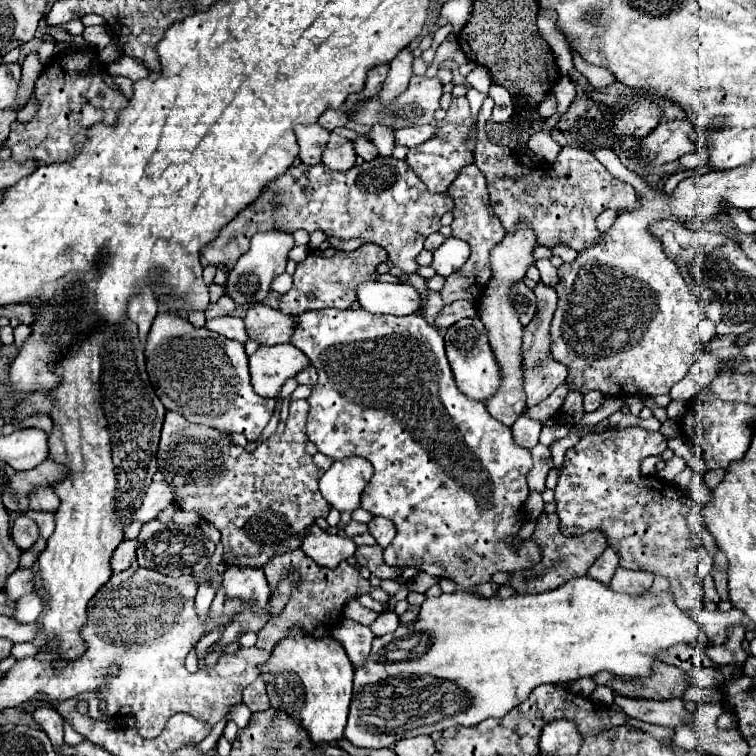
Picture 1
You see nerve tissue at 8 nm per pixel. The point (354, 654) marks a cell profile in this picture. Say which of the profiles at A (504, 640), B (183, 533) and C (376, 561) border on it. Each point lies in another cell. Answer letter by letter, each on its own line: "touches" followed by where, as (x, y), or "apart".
A: touches (368, 655)
B: apart
C: apart

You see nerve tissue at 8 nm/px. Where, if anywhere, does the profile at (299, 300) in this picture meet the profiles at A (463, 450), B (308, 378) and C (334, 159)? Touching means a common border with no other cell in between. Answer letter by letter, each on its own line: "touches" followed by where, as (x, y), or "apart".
A: touches (326, 309)
B: apart
C: apart

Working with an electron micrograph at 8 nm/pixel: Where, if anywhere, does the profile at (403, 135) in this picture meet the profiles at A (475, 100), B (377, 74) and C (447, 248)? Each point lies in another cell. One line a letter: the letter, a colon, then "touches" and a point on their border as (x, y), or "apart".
A: apart
B: apart
C: apart

